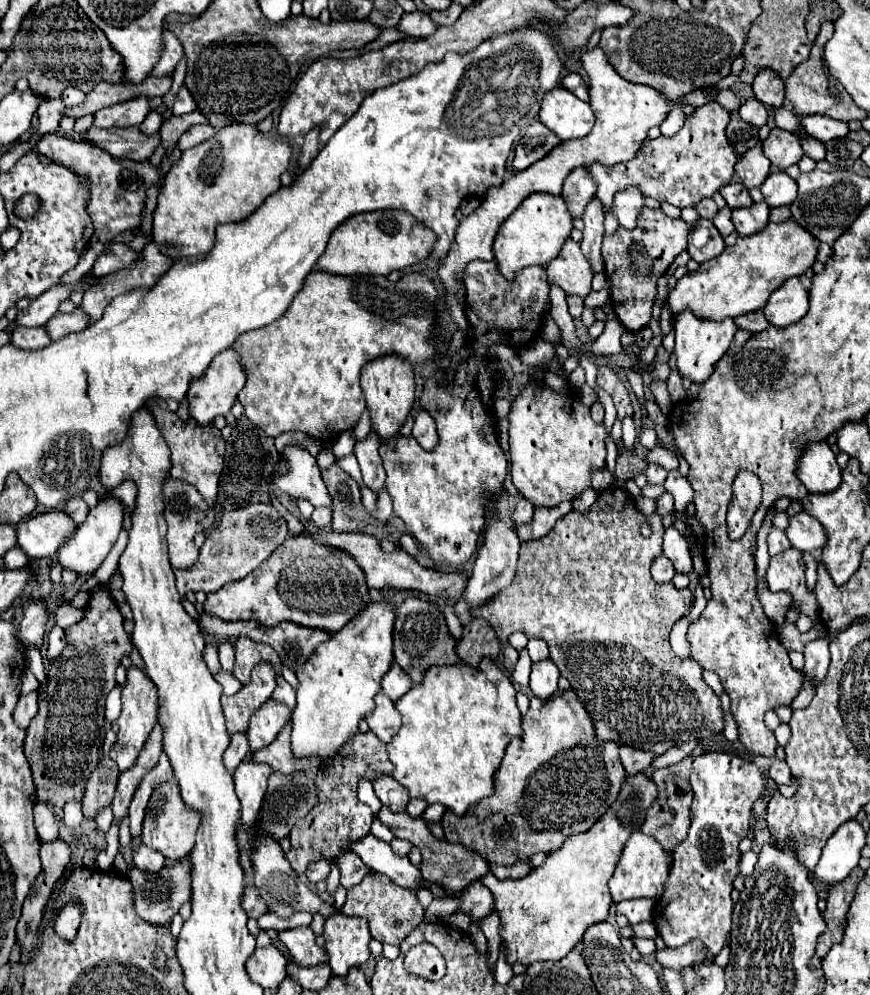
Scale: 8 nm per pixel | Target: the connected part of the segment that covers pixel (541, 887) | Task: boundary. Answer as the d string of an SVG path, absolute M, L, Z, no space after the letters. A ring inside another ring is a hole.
M645 773L627 775L617 803L585 833L569 837L563 845L549 853L541 867L523 879L497 881L493 873L479 879L495 897L495 911L501 917L501 939L507 943L507 961L523 963L563 959L583 937L587 927L605 921L611 907L609 879L619 863L625 841L635 829L641 829L651 803L655 803L657 787ZM621 805L621 819L617 807ZM639 817L639 821L637 821Z

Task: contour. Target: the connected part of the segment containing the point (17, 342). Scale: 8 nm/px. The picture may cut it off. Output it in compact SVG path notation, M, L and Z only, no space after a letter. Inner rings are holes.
M17 327L11 335L11 345L19 347L19 349L29 349L29 351L35 351L35 349L43 349L51 343L47 331L43 331L45 327L33 327L33 329L27 329L27 327Z

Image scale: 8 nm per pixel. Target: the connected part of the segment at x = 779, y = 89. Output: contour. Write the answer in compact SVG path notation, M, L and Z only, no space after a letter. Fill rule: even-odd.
M763 69L755 81L753 81L753 91L755 97L769 105L769 107L781 107L783 99L785 99L785 85L779 79L779 75L775 75L775 71L771 69Z

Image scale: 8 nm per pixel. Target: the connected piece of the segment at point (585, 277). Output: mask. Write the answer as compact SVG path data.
M567 239L561 253L547 265L547 277L551 285L561 287L567 295L587 297L591 293L593 271L589 261L581 255L579 245L573 239Z

